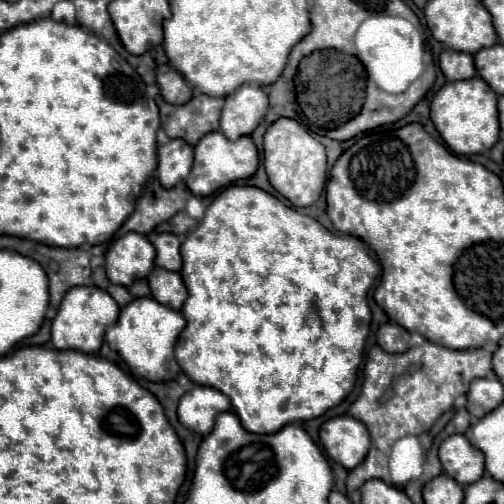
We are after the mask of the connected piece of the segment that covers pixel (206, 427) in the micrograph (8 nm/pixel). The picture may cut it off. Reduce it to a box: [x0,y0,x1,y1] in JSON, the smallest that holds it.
[178,385,230,435]

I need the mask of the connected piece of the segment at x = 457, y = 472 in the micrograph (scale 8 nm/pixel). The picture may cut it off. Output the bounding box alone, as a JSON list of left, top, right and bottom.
[438,435,484,485]

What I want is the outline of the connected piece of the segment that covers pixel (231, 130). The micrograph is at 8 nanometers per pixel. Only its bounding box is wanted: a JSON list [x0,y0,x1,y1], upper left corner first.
[220,83,268,141]

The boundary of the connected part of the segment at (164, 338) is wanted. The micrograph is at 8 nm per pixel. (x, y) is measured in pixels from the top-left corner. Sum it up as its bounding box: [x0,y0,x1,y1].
[106,297,186,383]

